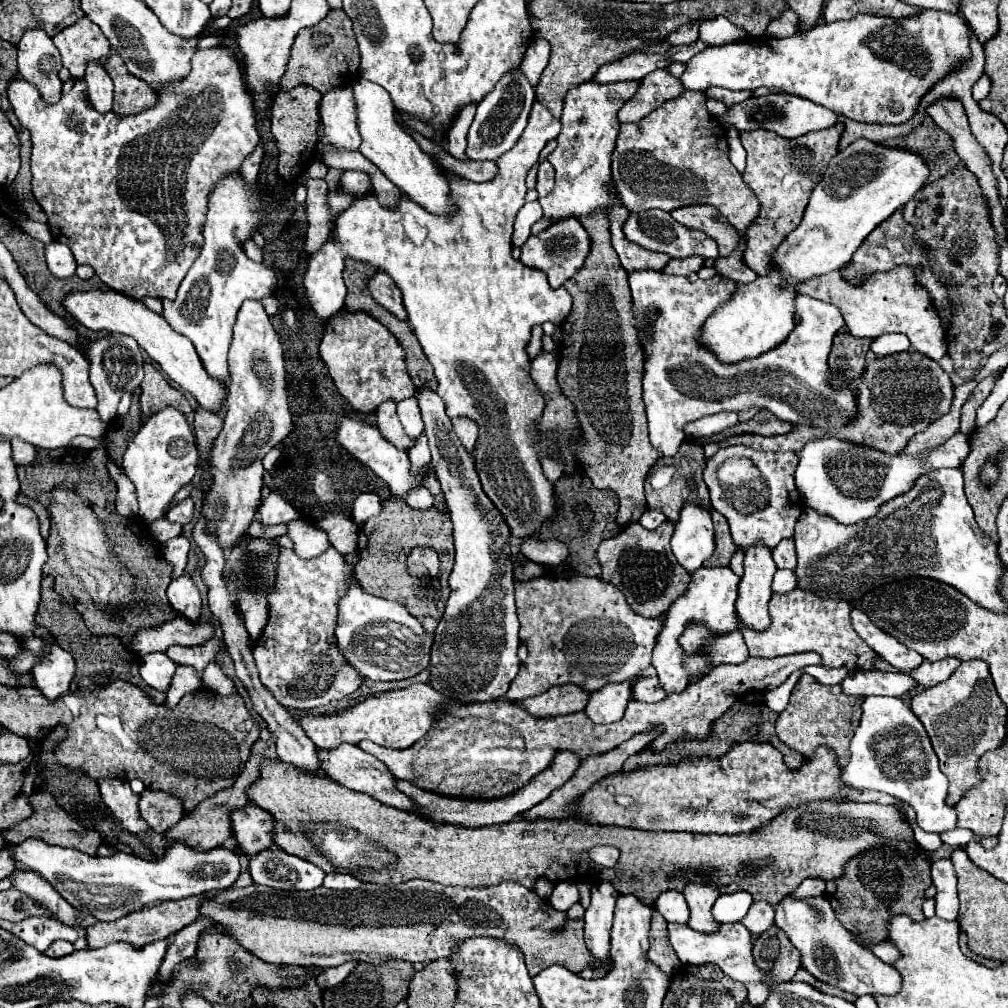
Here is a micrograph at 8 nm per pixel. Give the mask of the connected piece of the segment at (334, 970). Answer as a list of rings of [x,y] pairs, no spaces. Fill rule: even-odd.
[[[347,961],[343,965],[337,965],[337,967],[329,967],[329,969],[323,969],[315,979],[317,979],[317,985],[321,989],[327,989],[327,987],[335,987],[339,985],[351,971],[353,967],[357,967],[357,961]]]

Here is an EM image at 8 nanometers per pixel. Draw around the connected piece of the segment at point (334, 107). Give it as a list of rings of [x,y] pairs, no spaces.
[[[337,87],[323,95],[319,107],[319,147],[333,145],[339,149],[359,149],[357,107],[351,87]]]

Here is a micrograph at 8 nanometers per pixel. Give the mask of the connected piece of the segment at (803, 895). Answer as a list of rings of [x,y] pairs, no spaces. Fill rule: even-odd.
[[[805,879],[797,889],[789,893],[791,899],[807,899],[807,897],[817,897],[825,893],[825,881],[823,879]]]

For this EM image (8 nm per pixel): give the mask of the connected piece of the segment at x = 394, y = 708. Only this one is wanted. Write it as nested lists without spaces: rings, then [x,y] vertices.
[[[415,683],[405,689],[367,697],[365,701],[337,715],[305,715],[299,719],[299,725],[319,749],[327,749],[327,751],[339,747],[341,743],[357,745],[361,739],[371,739],[373,743],[391,749],[407,749],[413,743],[417,743],[425,735],[425,731],[429,731],[431,727],[429,711],[433,711],[437,703],[445,703],[445,701],[449,699],[437,693],[431,685]]]

